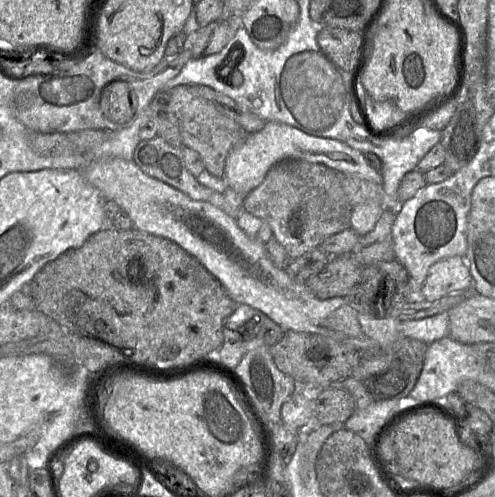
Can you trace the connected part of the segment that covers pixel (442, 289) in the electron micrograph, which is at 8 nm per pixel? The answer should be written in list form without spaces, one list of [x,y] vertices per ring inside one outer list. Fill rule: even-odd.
[[[459,256],[446,258],[429,269],[422,288],[423,300],[432,302],[471,287],[472,276],[466,261]]]

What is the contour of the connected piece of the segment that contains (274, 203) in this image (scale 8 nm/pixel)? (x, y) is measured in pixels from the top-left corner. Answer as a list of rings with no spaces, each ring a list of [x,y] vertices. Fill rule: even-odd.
[[[287,159],[276,163],[259,186],[244,197],[243,209],[270,226],[273,238],[285,249],[291,261],[317,248],[326,238],[351,227],[350,204],[336,170],[322,164]]]

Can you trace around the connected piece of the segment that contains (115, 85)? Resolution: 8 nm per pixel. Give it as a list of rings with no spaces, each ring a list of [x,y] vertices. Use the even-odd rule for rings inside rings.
[[[114,80],[107,84],[99,95],[99,110],[102,116],[122,124],[131,119],[137,108],[137,97],[128,82]]]

